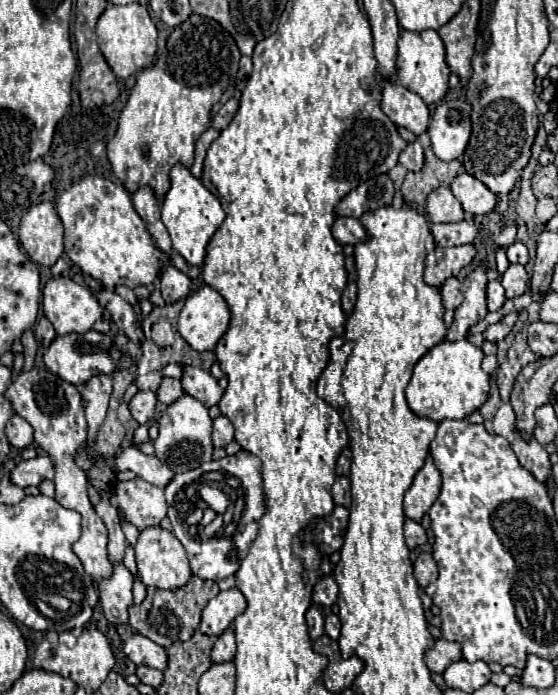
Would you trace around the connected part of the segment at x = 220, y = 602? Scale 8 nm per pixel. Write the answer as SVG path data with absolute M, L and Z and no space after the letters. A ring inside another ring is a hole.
M231 588L225 592L219 592L205 608L201 614L201 624L199 632L205 636L221 636L233 618L241 614L247 608L247 602L239 590Z

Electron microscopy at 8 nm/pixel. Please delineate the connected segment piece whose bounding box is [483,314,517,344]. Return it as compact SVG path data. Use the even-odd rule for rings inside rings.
M507 314L507 316L503 316L497 324L487 326L487 330L483 332L485 340L487 340L487 342L493 342L493 344L501 342L501 340L511 332L511 328L513 328L515 320L517 320L517 314Z

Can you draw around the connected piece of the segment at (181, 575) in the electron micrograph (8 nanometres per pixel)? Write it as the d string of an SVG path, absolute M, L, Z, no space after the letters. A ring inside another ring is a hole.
M147 528L139 534L135 544L135 556L137 556L137 576L145 584L145 588L157 588L157 590L179 590L191 580L191 568L185 554L183 544L175 538L173 532L167 532L163 528Z

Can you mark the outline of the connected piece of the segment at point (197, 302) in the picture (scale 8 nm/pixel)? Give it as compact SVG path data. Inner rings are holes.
M201 286L191 296L187 296L177 320L179 334L189 342L193 350L199 352L213 350L217 340L225 334L227 326L229 306L225 298L209 286Z

